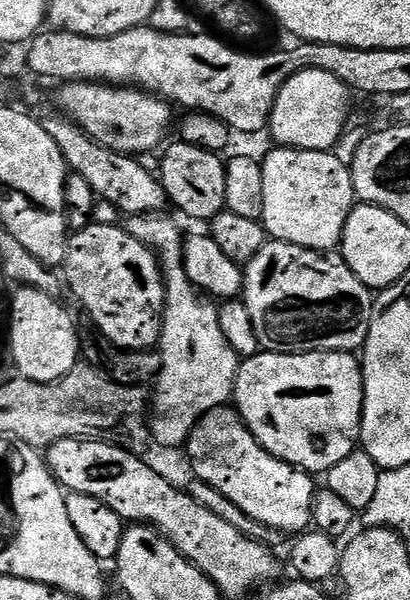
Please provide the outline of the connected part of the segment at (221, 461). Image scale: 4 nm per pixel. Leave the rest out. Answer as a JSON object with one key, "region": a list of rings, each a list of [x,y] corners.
{"region":[[[233,407],[214,408],[198,421],[190,432],[188,453],[194,464],[195,477],[208,486],[220,490],[224,498],[232,498],[232,502],[236,502],[236,506],[240,506],[240,510],[244,510],[248,518],[256,518],[256,522],[275,528],[283,534],[289,532],[301,534],[311,527],[312,502],[316,491],[315,477],[305,472],[303,468],[294,468],[288,462],[268,454],[268,450],[260,446],[260,442],[251,434],[250,428]]]}

